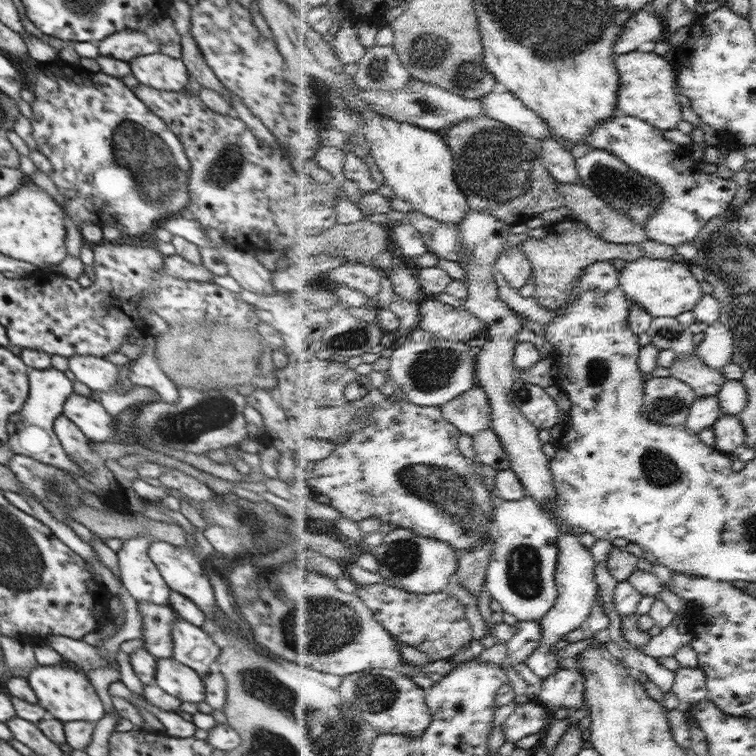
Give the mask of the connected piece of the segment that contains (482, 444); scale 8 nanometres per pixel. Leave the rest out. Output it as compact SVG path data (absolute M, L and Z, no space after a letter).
M493 428L483 430L472 435L474 439L474 450L480 462L488 464L498 472L512 469L512 460L503 445L502 439Z

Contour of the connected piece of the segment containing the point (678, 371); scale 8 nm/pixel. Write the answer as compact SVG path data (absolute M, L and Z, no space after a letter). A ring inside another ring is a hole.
M700 355L677 357L670 367L670 373L693 386L700 397L719 396L728 382L724 371L712 369L703 358L700 358Z

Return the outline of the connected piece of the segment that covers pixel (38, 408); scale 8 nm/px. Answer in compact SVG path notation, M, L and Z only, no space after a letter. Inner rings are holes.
M28 367L28 378L29 395L19 410L22 416L21 421L15 423L16 430L12 436L9 436L6 443L10 445L15 455L28 456L40 463L86 478L86 473L68 459L68 454L53 429L55 418L62 414L66 399L73 393L73 382L62 371L56 370L54 367L44 370Z

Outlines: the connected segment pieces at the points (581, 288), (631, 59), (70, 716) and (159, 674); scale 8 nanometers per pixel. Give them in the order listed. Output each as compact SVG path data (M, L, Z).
M609 261L597 262L592 264L592 266L588 266L583 273L583 277L574 283L571 304L565 310L554 310L556 317L552 325L540 327L541 332L557 348L556 351L559 354L558 366L560 366L558 386L568 395L572 404L571 410L568 412L567 422L565 423L567 433L563 438L564 444L560 446L558 453L551 460L550 464L552 472L554 472L554 483L556 483L556 488L558 488L559 519L564 521L564 524L568 524L572 529L573 527L584 529L586 533L592 534L598 541L609 540L613 542L616 538L627 539L640 546L645 552L652 552L658 561L663 562L674 573L686 573L692 577L732 581L732 574L736 574L736 570L732 570L732 562L728 562L728 538L724 538L724 530L728 530L728 526L732 526L732 522L736 522L736 526L740 526L740 518L734 516L736 511L733 505L736 498L734 486L736 486L738 472L734 470L732 458L727 456L724 451L720 451L718 448L705 443L700 434L693 433L687 426L670 426L666 423L655 421L645 411L647 380L645 373L640 370L642 344L640 344L639 334L636 334L631 327L632 302L621 282L621 272Z
M638 52L624 54L616 58L620 70L622 86L619 96L619 108L626 113L650 122L661 130L675 130L684 121L682 95L676 93L676 81L680 70L674 70L675 62L669 62L665 56L656 52Z
M70 661L63 662L60 666L36 666L26 679L37 696L37 702L47 710L48 717L52 716L62 722L97 722L106 714L102 701L95 693L86 673Z
M170 658L157 659L156 685L168 694L186 702L204 702L203 677L189 666Z

